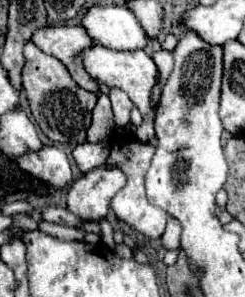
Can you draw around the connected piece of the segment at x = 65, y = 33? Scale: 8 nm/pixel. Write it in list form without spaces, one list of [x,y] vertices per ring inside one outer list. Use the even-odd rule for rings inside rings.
[[[57,25],[57,27],[43,27],[37,29],[31,37],[31,41],[47,55],[53,55],[55,59],[59,59],[71,73],[73,81],[87,89],[97,93],[97,81],[93,81],[81,63],[79,51],[91,45],[91,39],[87,37],[85,29],[77,27],[69,27],[69,25]]]

